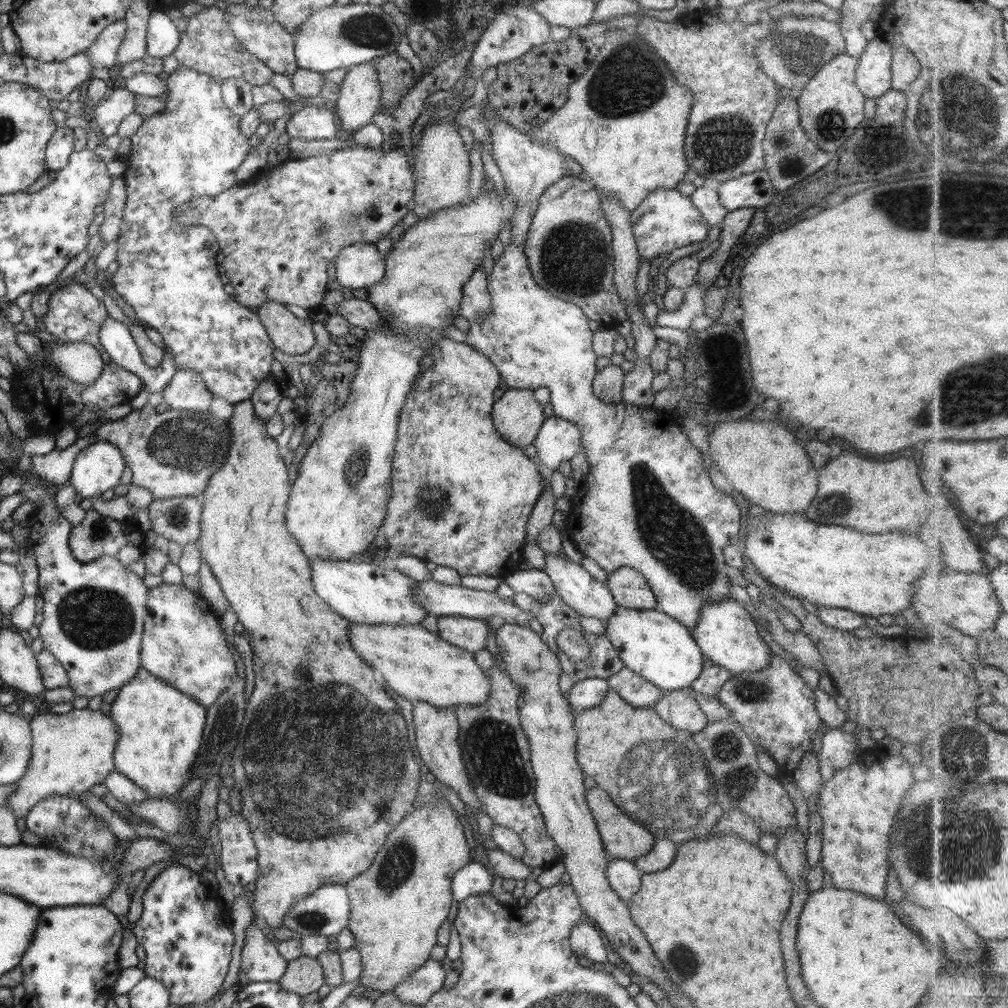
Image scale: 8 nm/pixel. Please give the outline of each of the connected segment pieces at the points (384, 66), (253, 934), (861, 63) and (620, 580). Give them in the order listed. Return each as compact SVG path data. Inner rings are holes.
M396 51L373 58L368 63L376 69L376 79L380 85L381 100L378 111L392 113L415 84L412 66Z
M253 923L245 931L241 960L238 983L242 986L259 981L279 982L287 966L277 944L266 940L264 932Z
M875 37L858 59L855 81L865 97L877 99L893 88L891 49L884 39Z
M622 566L608 576L606 583L617 606L638 610L658 609L658 600L640 571Z

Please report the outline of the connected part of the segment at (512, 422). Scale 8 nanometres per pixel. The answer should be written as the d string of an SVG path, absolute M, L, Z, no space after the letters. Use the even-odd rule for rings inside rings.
M509 389L494 403L491 418L494 428L506 442L524 449L528 444L533 444L542 428L544 406L536 400L533 390Z

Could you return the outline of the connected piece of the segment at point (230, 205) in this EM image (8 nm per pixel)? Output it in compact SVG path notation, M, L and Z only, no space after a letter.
M358 144L354 145L353 147L346 147L340 150L336 150L329 155L318 155L316 156L316 158L312 156L312 158L306 158L306 160L302 160L302 162L300 162L300 160L294 160L294 157L292 157L291 160L282 162L282 166L279 166L278 164L273 167L272 170L264 172L262 176L255 177L256 182L248 184L248 186L240 186L236 184L218 195L194 197L190 199L190 201L186 201L186 203L182 203L182 205L178 205L178 207L174 207L174 218L178 218L178 222L180 222L180 225L204 226L213 232L213 234L216 236L220 252L224 253L224 256L226 257L222 265L224 266L224 270L226 271L226 275L230 279L230 284L234 286L234 294L232 296L234 297L234 300L236 300L236 302L238 302L241 306L244 306L245 308L248 308L250 306L260 307L263 306L266 302L278 302L279 304L287 307L296 306L309 311L322 305L322 302L326 296L326 292L328 291L326 286L329 281L328 264L330 264L330 262L333 262L341 254L342 249L346 249L347 247L350 247L351 245L357 243L378 243L380 240L389 237L389 232L392 231L401 222L404 216L406 216L406 213L409 211L406 207L406 204L408 204L408 202L413 199L415 192L415 175L412 174L412 169L410 169L410 165L408 164L408 162L410 162L410 158L412 158L412 155L410 155L410 153L406 153L401 147L392 148L390 152L384 153L382 150L371 149L370 147Z

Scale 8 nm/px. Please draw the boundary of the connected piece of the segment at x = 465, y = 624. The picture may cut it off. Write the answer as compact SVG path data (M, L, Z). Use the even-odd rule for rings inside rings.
M454 615L439 616L437 626L439 638L468 652L474 654L486 646L488 625L482 620Z

